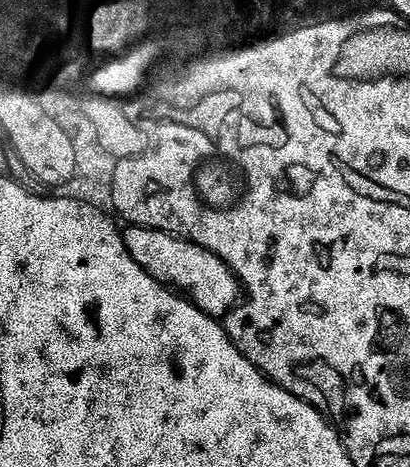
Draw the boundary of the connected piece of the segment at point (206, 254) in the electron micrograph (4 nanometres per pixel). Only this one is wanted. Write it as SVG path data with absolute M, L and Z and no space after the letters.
M131 227L128 230L123 233L123 242L129 255L153 279L157 279L162 285L182 291L192 305L210 317L226 318L235 308L241 297L241 282L217 254L191 241L185 241L182 237L163 233L160 229Z

